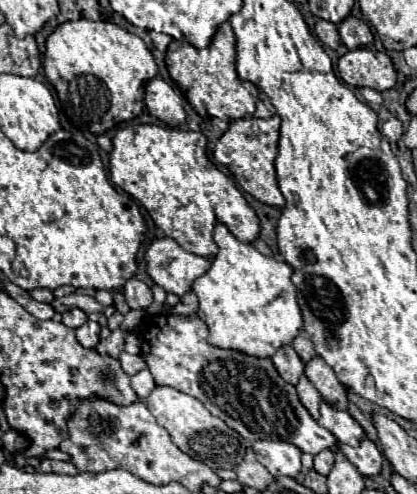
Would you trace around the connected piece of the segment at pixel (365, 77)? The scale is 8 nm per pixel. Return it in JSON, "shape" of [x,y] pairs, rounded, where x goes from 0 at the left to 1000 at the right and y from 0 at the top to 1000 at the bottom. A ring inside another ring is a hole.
{"shape":[[[885,99],[832,103],[808,128],[813,156],[842,176],[890,176],[928,184],[947,172],[952,152],[928,107],[894,107]]]}

